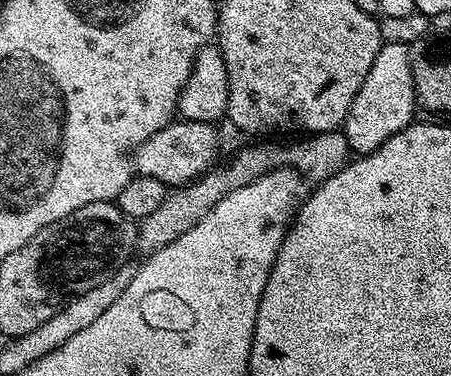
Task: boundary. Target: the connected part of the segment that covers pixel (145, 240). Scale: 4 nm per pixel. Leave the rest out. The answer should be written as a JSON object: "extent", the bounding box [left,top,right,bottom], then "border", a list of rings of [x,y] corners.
{"extent":[133,130,353,257],"border":[[[339,130],[307,134],[296,140],[299,140],[296,144],[287,144],[284,148],[279,144],[267,144],[271,142],[251,142],[248,148],[243,148],[236,156],[229,157],[224,168],[216,167],[198,180],[168,191],[165,202],[161,202],[161,206],[157,206],[157,210],[153,210],[149,218],[138,221],[133,244],[137,252],[140,252],[140,257],[149,257],[157,250],[169,246],[169,242],[177,242],[181,234],[193,230],[197,222],[204,220],[221,198],[237,190],[242,184],[261,178],[266,172],[274,172],[276,168],[289,168],[298,172],[304,181],[322,182],[333,178],[333,174],[347,167],[353,156],[349,142]]]}

